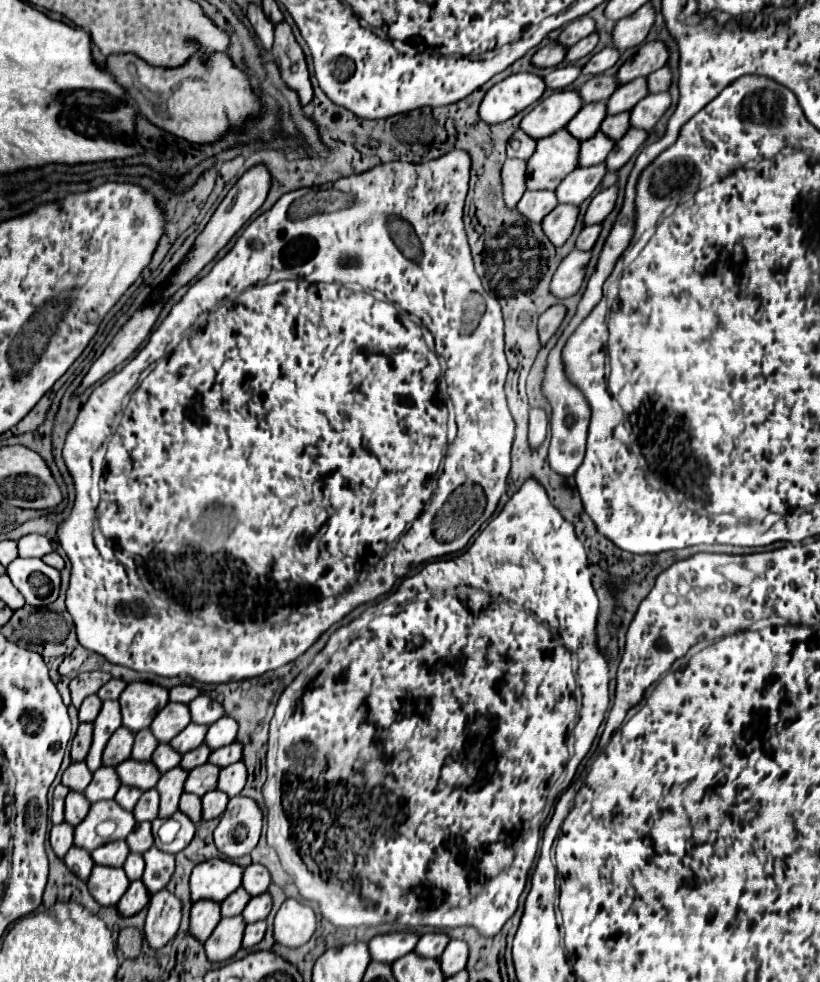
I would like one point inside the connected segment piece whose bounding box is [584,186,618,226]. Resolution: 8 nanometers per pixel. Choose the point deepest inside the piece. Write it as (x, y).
(603, 202)

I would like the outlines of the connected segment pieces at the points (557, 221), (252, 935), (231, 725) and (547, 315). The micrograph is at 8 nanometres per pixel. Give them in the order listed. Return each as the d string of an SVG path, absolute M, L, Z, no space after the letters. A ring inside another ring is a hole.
M558 204L548 216L542 220L542 232L552 240L552 244L562 246L566 238L572 234L572 228L578 218L578 206L572 204Z
M254 922L254 924L248 924L246 930L244 930L242 948L252 948L252 946L256 946L256 944L264 938L264 932L266 932L266 922Z
M222 716L216 724L212 724L208 728L206 738L204 738L204 744L210 750L218 750L222 746L232 744L234 738L236 738L236 732L238 732L238 724L230 716Z
M554 304L544 314L540 314L540 318L538 318L538 336L540 336L540 344L542 346L560 328L560 324L564 320L564 314L566 314L566 308L562 304Z

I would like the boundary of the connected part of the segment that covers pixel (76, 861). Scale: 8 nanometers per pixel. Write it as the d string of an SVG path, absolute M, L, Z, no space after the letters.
M76 846L68 850L68 854L64 856L64 862L66 862L66 866L75 874L78 874L82 880L88 880L90 872L92 872L92 868L94 868L94 862L92 862L90 854L88 854L86 850L82 850L82 848L76 848Z

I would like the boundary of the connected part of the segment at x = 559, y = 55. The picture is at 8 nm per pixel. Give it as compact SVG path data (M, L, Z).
M552 42L552 44L542 46L542 48L536 50L536 54L532 56L532 66L536 66L536 68L554 68L564 60L564 54L566 54L566 48Z

